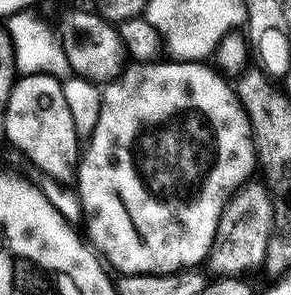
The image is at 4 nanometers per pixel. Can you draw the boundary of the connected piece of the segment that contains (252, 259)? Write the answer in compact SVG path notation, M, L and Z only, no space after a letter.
M247 181L242 184L231 196L230 200L224 205L224 209L220 213L220 221L216 225L216 233L214 234L214 243L210 246L210 254L208 256L209 266L214 266L216 272L223 276L241 276L244 271L250 270L252 267L260 267L265 264L266 250L268 249L268 241L270 235L274 231L274 214L272 213L272 201L270 200L270 190L266 187L265 182Z

